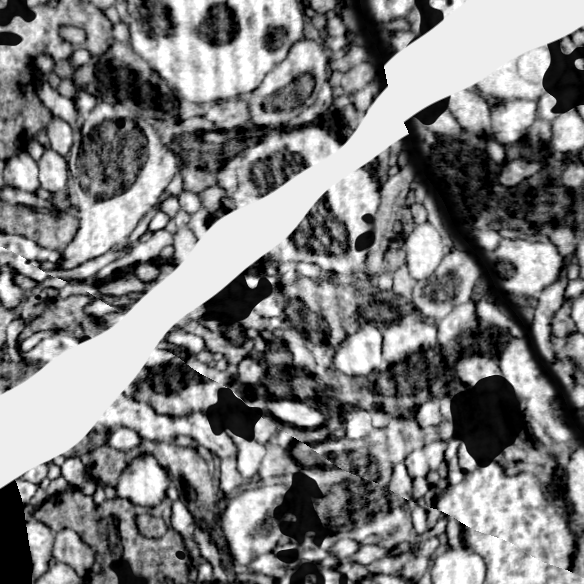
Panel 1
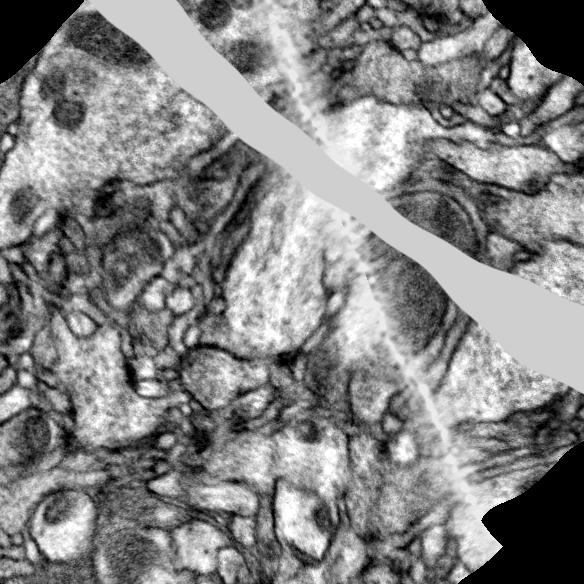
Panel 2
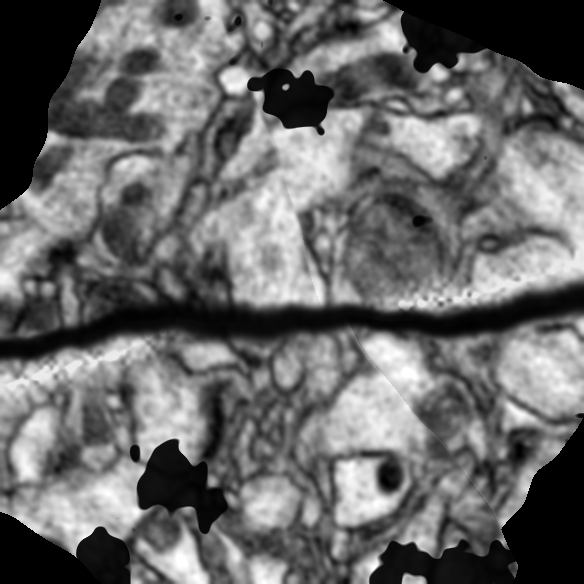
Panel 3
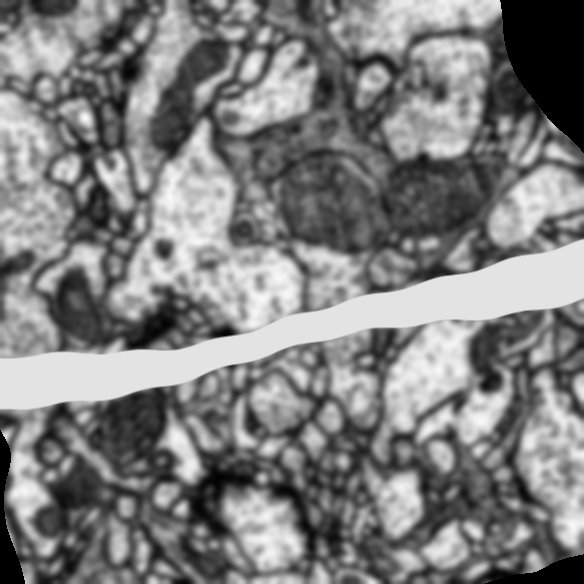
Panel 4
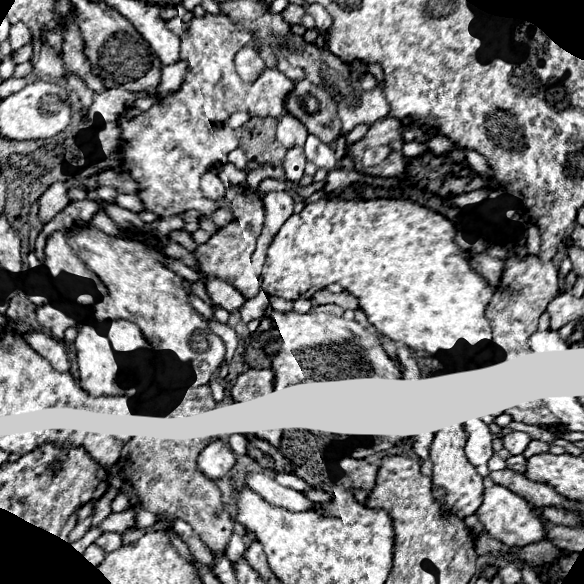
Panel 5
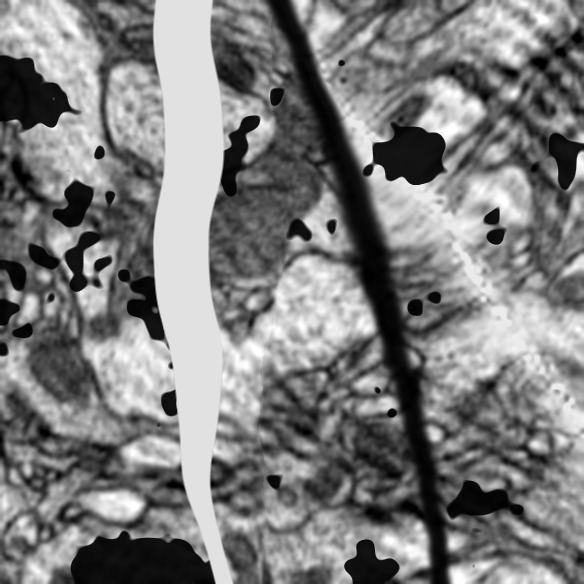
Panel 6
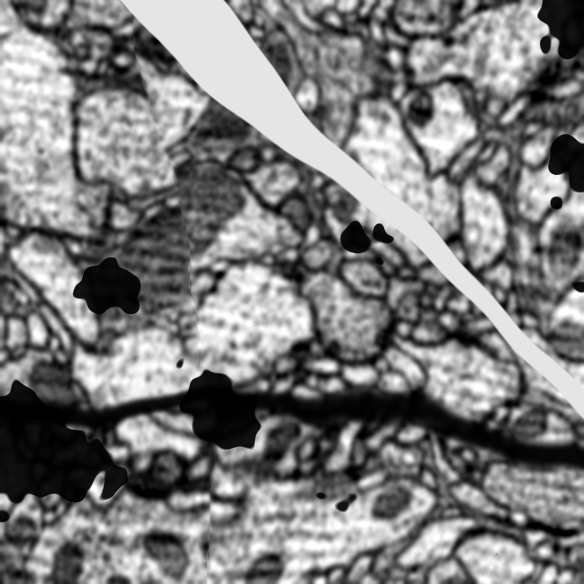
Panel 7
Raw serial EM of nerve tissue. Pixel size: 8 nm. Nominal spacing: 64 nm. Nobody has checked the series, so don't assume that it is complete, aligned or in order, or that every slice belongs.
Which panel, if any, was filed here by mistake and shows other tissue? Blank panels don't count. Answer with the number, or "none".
1

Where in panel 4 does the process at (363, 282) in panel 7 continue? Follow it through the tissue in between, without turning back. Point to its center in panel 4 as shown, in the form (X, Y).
(329, 415)

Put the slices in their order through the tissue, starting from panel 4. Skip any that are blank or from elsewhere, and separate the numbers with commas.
4, 3, 6, 7, 2, 5

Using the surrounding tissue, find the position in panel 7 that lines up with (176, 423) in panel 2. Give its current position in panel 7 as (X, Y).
(427, 326)

